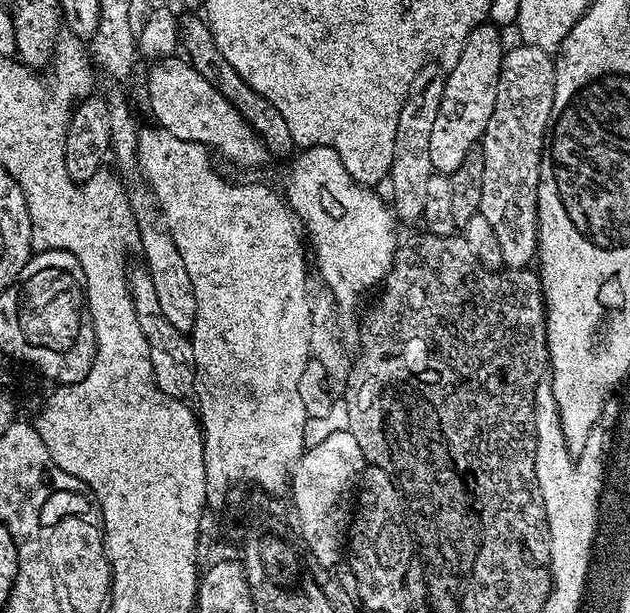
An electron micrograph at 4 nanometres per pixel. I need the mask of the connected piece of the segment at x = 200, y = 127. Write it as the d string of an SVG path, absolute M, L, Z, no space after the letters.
M171 55L153 64L148 73L148 105L156 116L155 124L170 135L178 135L183 141L193 141L209 150L221 153L236 165L252 169L269 160L268 146L238 115L236 108L216 88L180 55Z

